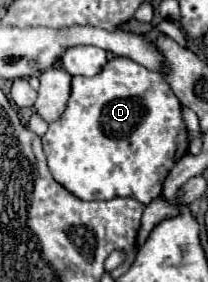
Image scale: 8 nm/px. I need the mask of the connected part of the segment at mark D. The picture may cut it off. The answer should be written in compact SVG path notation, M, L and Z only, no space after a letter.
M113 57L97 75L73 77L67 109L57 121L49 123L41 141L53 179L75 197L83 201L133 197L147 205L161 197L163 179L177 159L187 153L185 137L187 133L179 99L175 99L175 93L163 83L163 75L149 71L127 57Z

